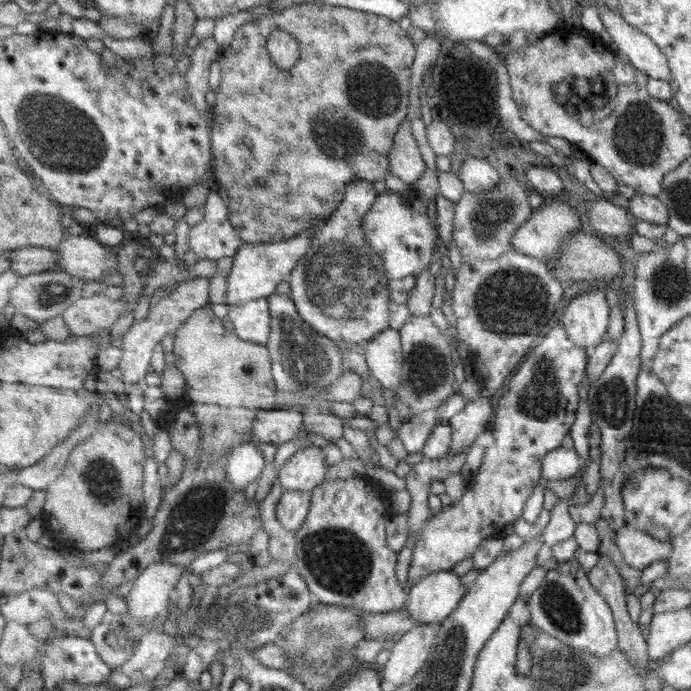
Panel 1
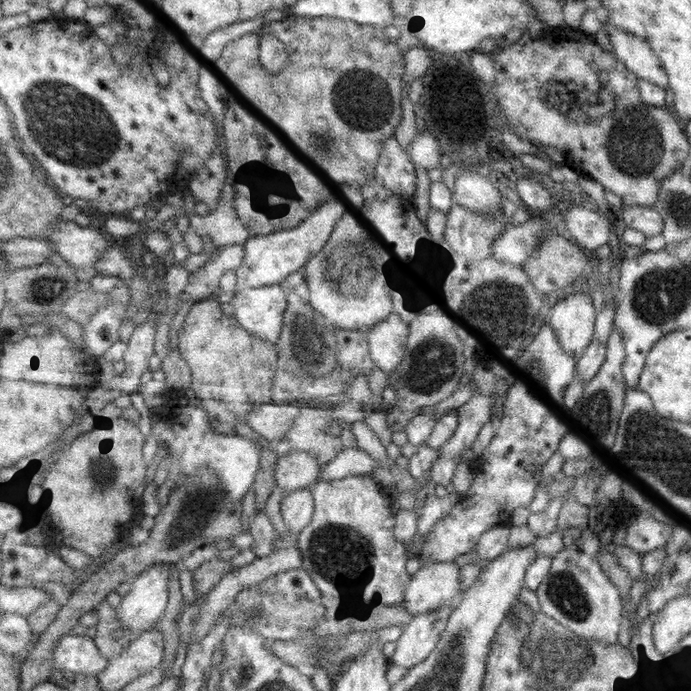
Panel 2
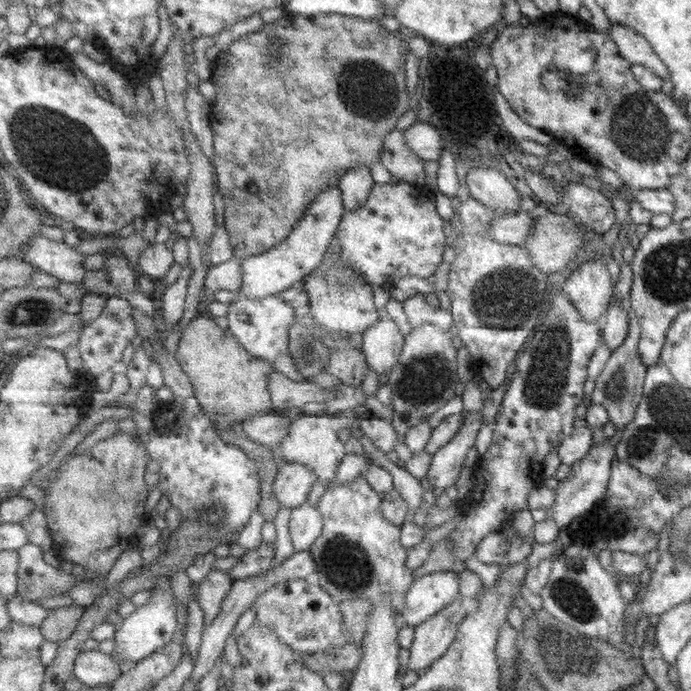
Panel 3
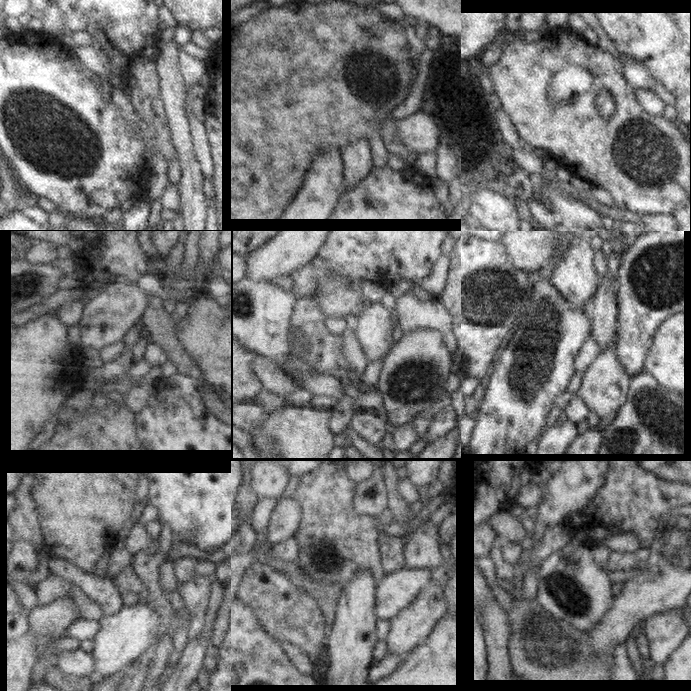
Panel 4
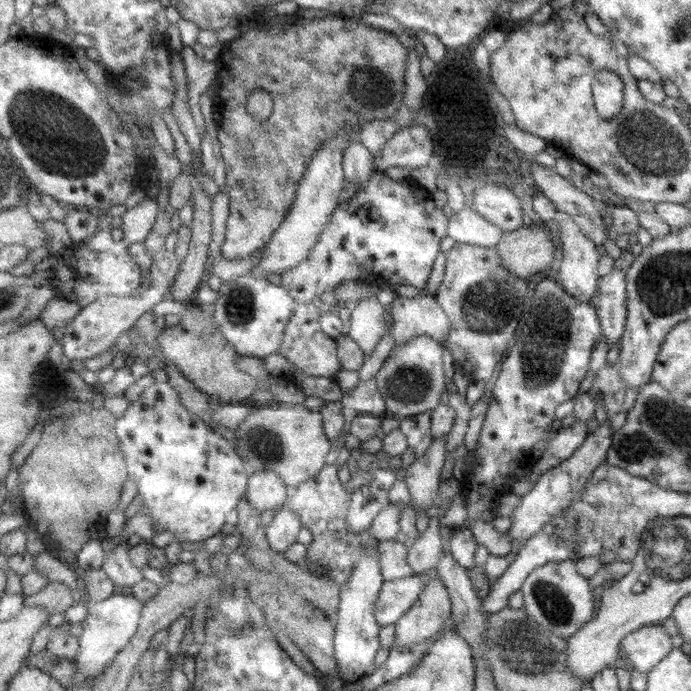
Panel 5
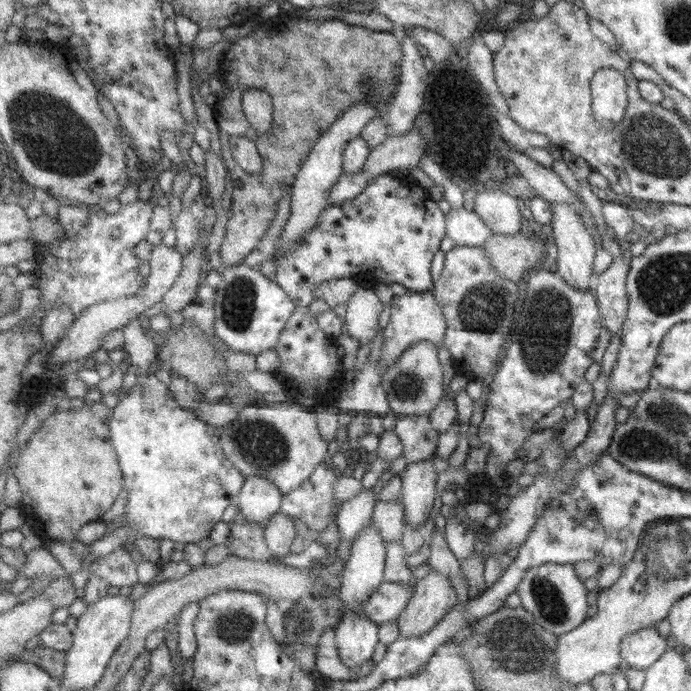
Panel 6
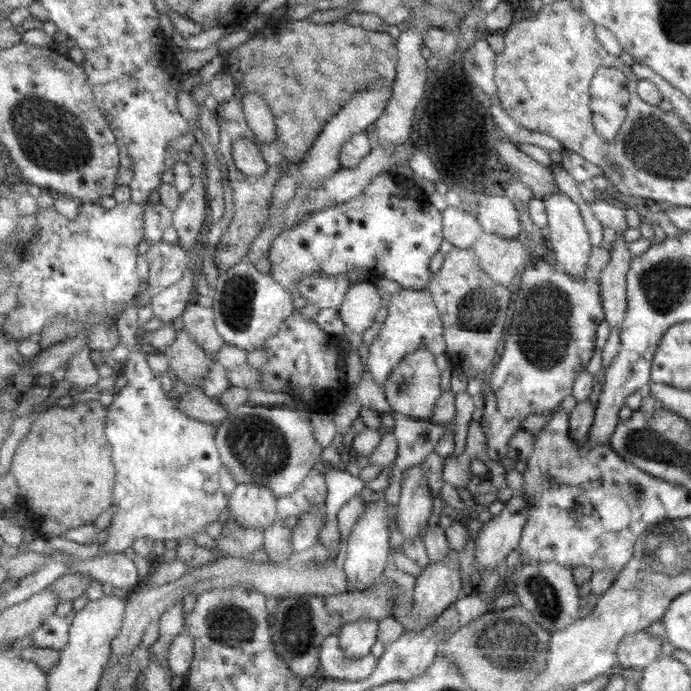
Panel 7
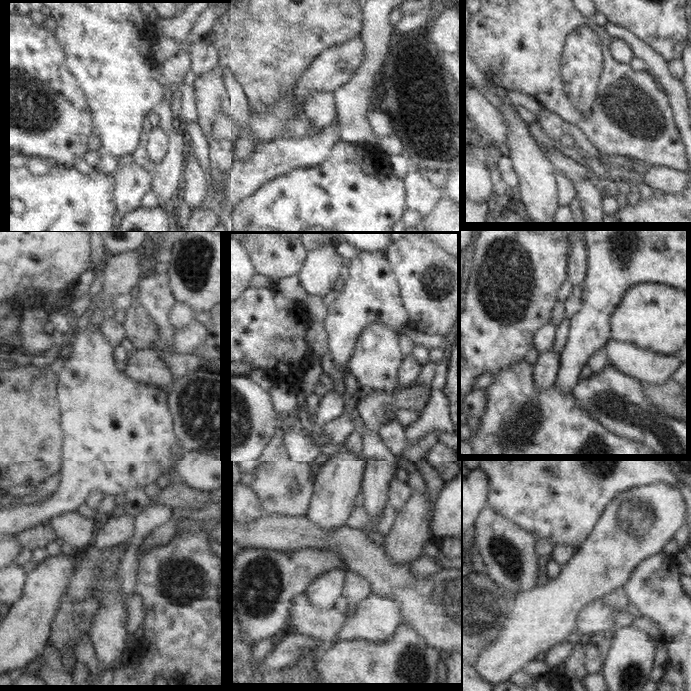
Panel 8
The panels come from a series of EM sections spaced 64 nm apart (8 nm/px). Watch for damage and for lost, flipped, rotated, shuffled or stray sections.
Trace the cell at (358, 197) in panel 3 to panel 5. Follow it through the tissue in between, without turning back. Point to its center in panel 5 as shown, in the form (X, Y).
(359, 163)

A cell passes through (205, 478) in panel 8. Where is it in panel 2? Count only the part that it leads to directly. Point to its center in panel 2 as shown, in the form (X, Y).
(299, 470)

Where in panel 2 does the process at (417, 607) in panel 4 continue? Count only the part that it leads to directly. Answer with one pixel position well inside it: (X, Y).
(421, 637)

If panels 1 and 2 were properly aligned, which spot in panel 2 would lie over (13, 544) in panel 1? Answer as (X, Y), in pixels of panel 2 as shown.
(15, 542)

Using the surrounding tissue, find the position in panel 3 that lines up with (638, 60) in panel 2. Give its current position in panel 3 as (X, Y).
(635, 47)

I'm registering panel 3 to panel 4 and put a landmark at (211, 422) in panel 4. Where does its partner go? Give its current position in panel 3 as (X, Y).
(211, 441)

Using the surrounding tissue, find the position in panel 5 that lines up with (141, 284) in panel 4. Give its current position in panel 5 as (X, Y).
(131, 295)

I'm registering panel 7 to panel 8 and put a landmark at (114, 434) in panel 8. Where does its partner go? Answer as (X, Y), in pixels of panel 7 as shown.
(158, 469)

